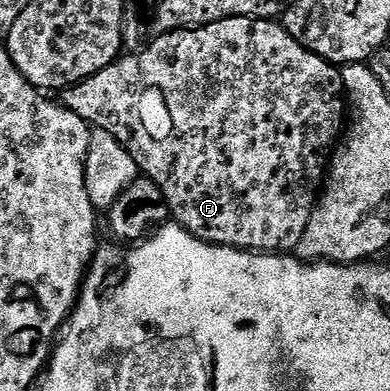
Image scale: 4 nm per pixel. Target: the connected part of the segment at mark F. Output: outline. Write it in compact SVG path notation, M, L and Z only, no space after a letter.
M227 18L223 22L202 28L168 32L166 36L158 36L148 42L150 44L142 52L137 52L134 56L122 55L94 76L69 85L63 92L65 107L79 114L79 118L83 118L93 128L107 130L107 134L111 134L128 150L131 158L135 158L138 173L159 186L170 217L195 238L208 244L241 248L244 252L292 253L303 238L303 230L307 230L307 222L327 175L331 153L339 143L347 120L347 97L341 81L341 68L307 50L295 38L291 38L289 31L273 18Z

